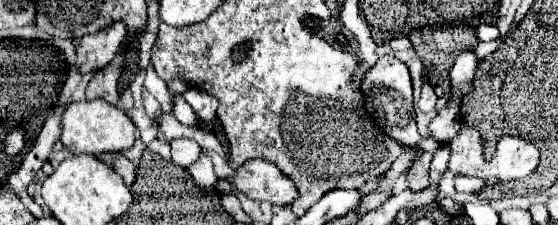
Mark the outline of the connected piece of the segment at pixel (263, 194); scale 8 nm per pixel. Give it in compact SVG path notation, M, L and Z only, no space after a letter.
M260 158L248 160L244 166L240 166L238 170L234 170L234 178L230 182L232 182L234 188L238 188L242 194L246 194L252 200L268 200L272 204L284 204L284 206L288 206L298 196L294 182L288 180L288 176L284 176L272 162L260 160Z

